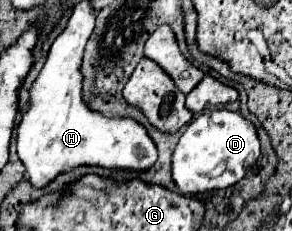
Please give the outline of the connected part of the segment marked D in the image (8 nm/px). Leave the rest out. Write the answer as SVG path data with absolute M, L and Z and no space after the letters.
M226 108L206 110L186 126L172 154L172 178L178 190L186 196L228 188L242 180L258 158L260 138L256 126L250 120L246 120L240 112Z

